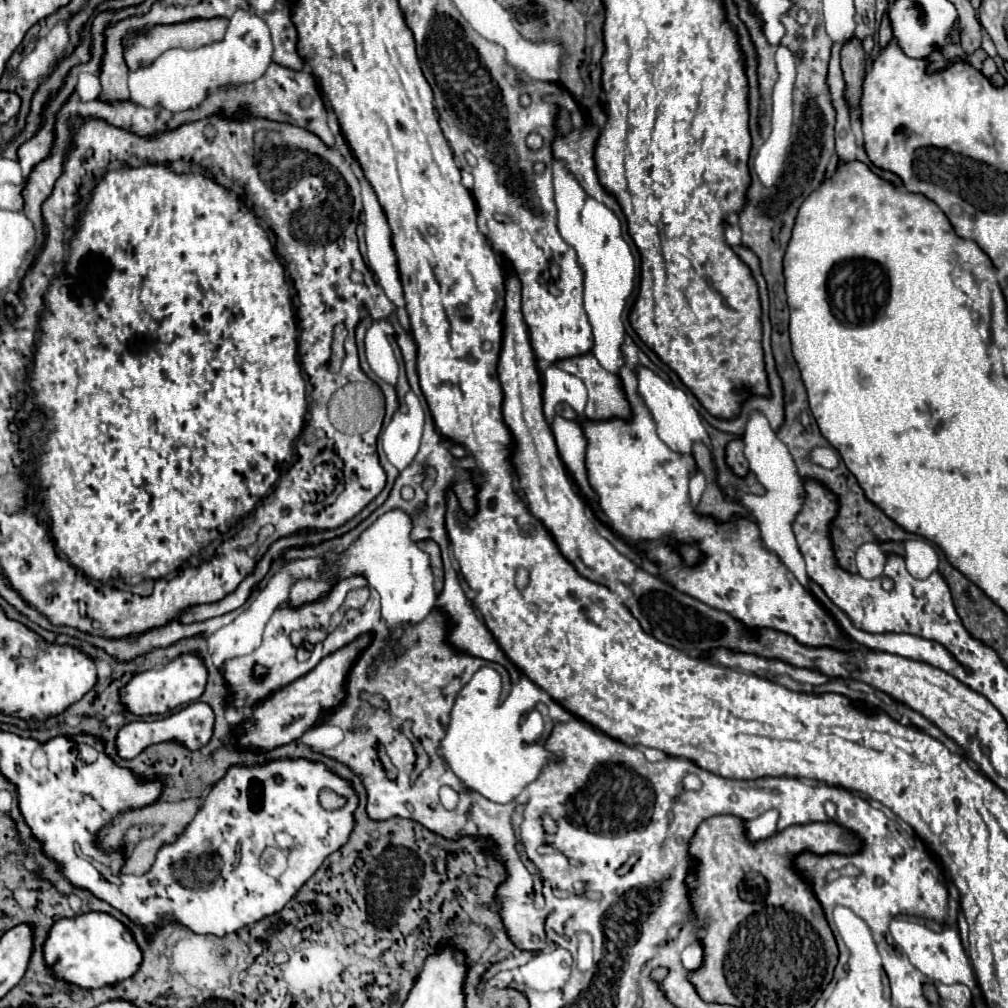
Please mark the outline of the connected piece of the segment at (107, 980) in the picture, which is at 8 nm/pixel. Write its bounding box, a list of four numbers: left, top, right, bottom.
[44,911,142,989]

